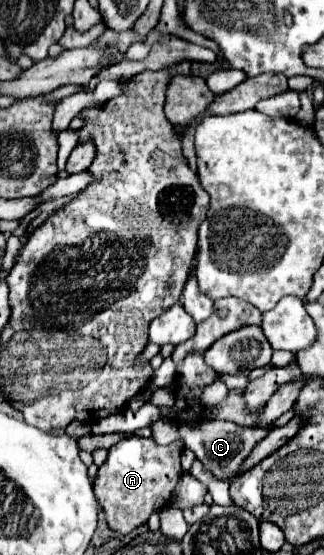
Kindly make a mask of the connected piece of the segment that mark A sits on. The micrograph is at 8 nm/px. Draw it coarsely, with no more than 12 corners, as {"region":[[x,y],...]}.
{"region":[[124,437],[94,481],[120,535],[170,503],[184,443]]}

